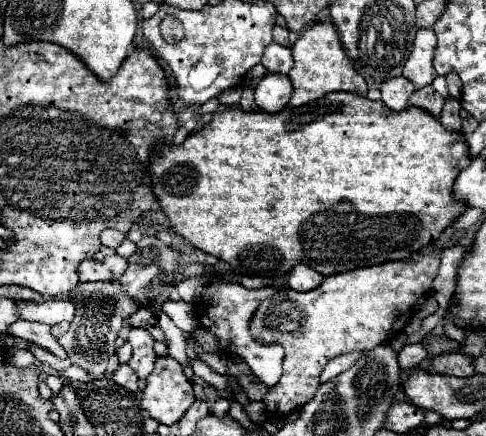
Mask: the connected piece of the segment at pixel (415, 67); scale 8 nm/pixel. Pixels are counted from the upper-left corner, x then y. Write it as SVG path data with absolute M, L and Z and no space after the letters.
M419 29L415 35L413 51L403 67L403 77L409 79L415 89L431 85L437 77L433 69L433 51L435 51L435 33L433 29Z

